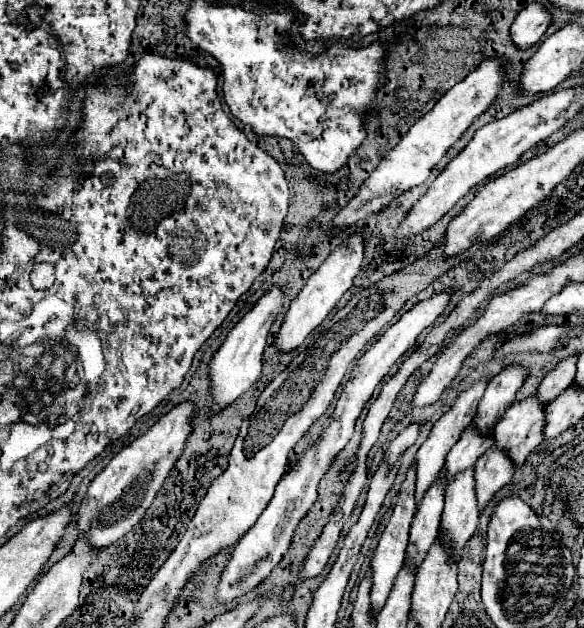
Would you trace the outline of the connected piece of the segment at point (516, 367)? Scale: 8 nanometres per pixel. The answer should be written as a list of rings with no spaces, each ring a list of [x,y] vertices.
[[[510,364],[502,368],[500,374],[496,374],[490,380],[484,398],[478,404],[476,410],[478,428],[486,430],[488,426],[496,424],[502,418],[502,414],[512,406],[514,396],[524,382],[526,382],[526,368],[522,368],[520,364]]]

